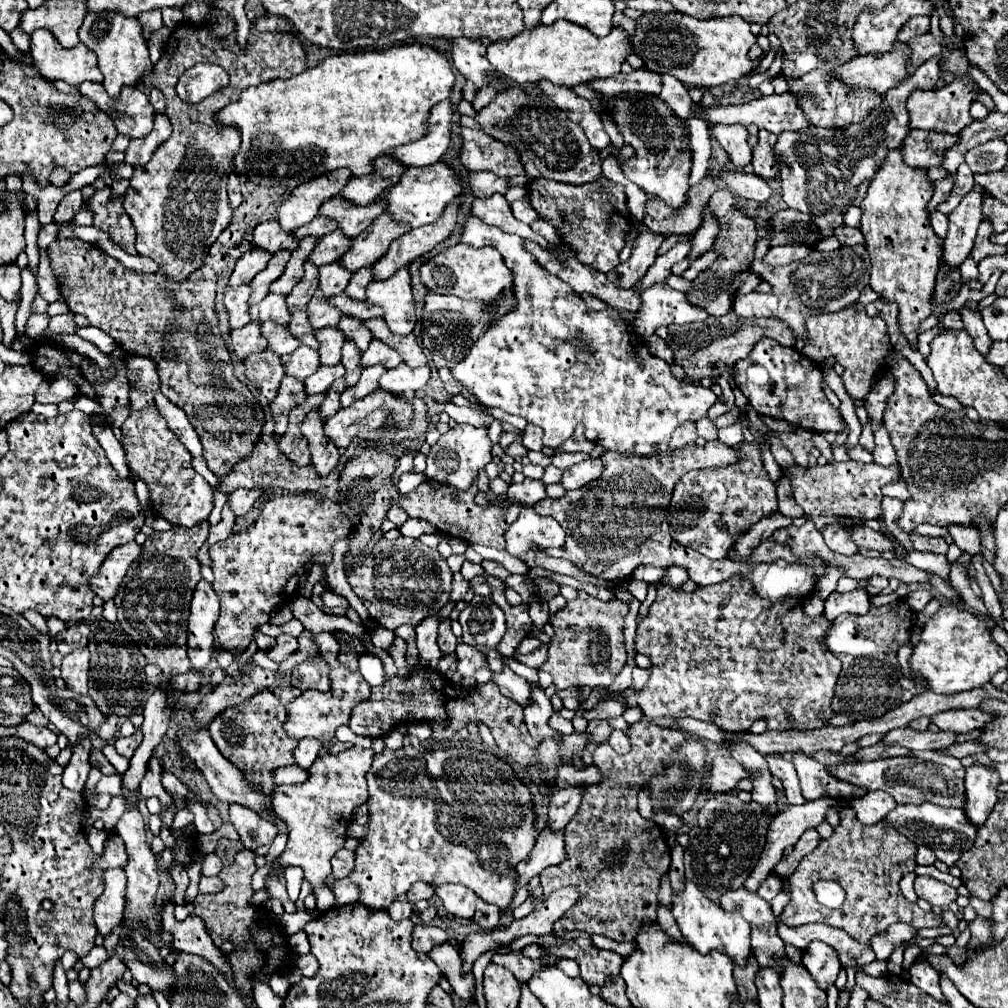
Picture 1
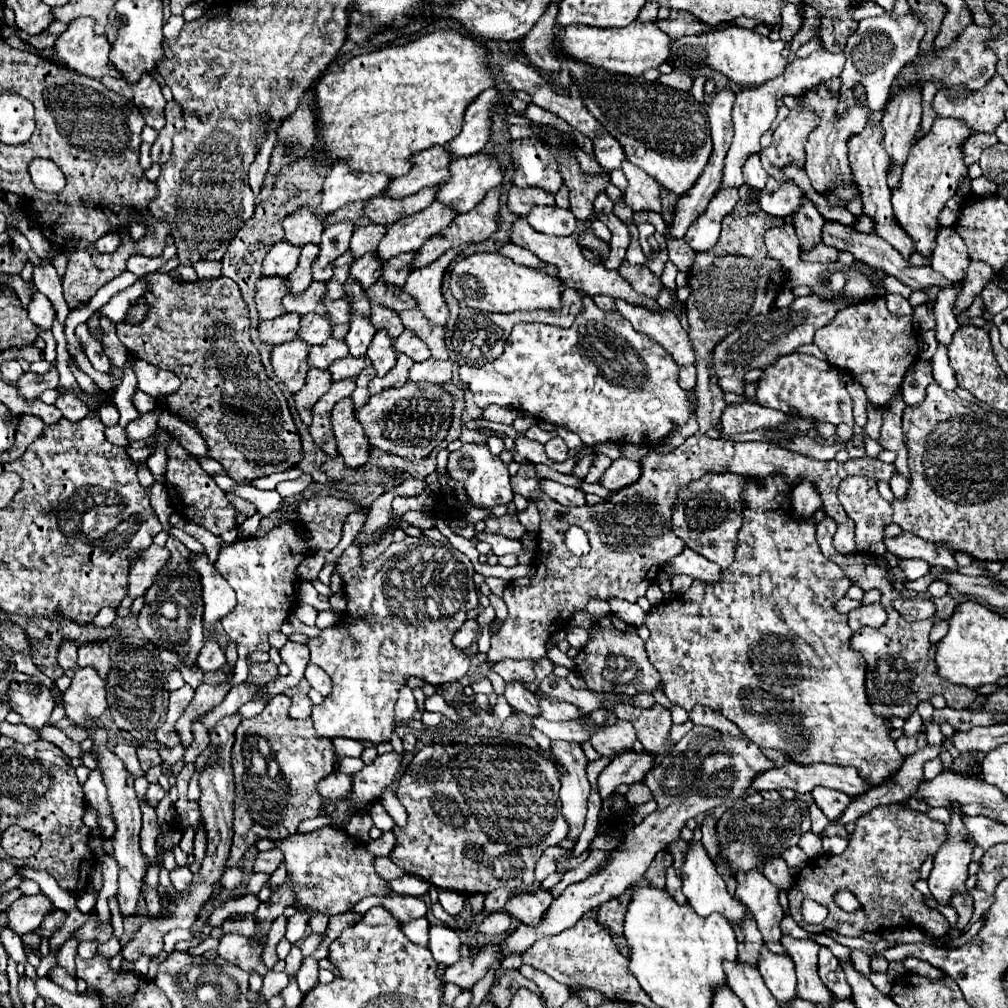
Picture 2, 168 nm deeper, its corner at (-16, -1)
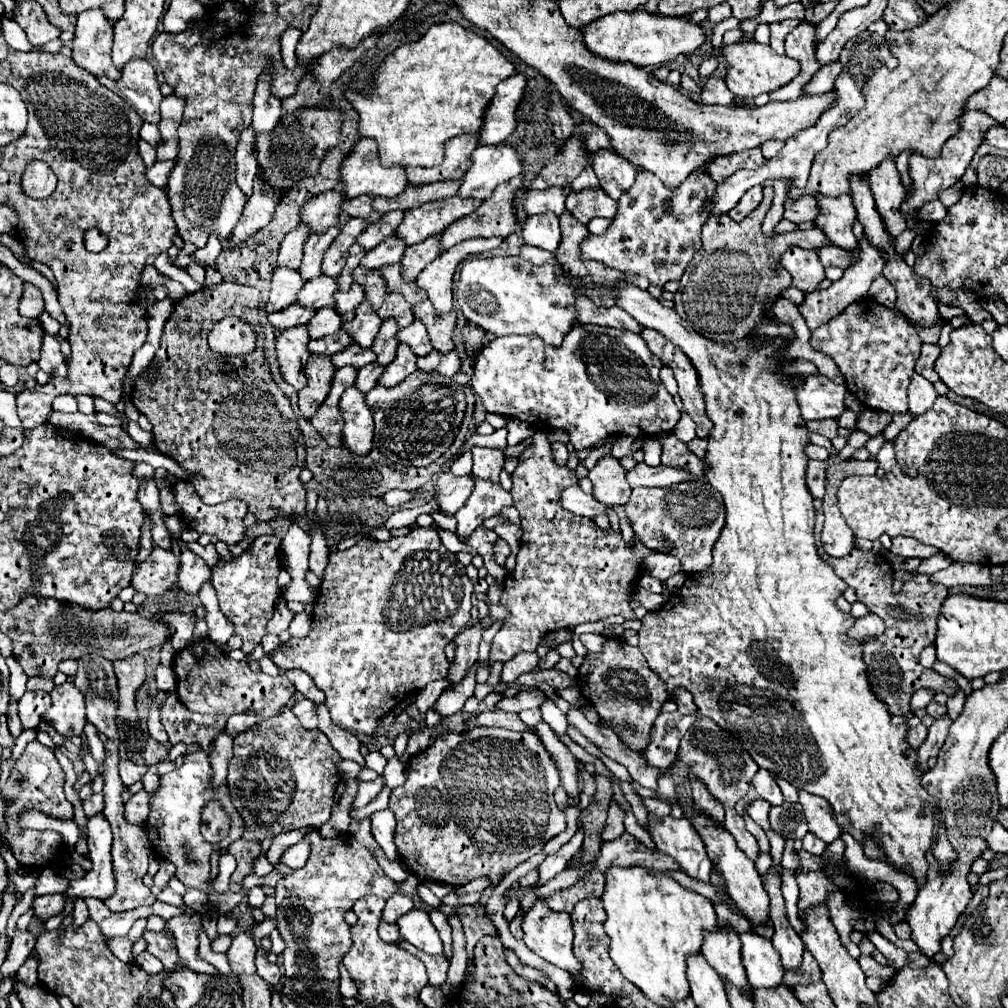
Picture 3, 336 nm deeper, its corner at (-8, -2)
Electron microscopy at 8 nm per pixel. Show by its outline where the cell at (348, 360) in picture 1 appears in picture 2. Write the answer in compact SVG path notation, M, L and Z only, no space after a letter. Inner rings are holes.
M378 330L378 334L372 338L366 358L372 362L372 368L376 370L376 376L388 374L388 370L396 362L396 352L392 348L392 340L388 338L386 330Z

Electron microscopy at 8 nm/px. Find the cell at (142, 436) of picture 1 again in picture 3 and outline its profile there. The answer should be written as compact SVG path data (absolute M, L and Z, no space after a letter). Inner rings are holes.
M178 481L174 495L182 509L182 519L200 535L216 535L218 541L224 541L226 545L236 545L246 537L246 503L230 501L230 505L206 505L188 481Z

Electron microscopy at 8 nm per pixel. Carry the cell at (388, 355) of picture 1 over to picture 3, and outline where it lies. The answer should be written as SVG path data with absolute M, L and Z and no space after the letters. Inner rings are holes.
M418 319L412 325L400 329L398 331L398 339L402 343L408 343L418 357L428 355L432 351L432 345L430 345L430 339L428 339L428 331L426 331L424 323L420 323Z

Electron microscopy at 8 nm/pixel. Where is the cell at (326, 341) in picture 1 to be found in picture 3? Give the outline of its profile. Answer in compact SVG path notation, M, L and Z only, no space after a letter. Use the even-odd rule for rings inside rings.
M362 301L356 309L356 317L348 323L344 323L344 329L350 333L352 341L360 343L362 347L370 347L376 339L376 333L382 325L382 319L376 315L372 305L368 301Z

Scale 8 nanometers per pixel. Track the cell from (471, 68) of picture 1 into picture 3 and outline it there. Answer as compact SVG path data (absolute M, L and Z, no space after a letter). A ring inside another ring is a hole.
M596 151L592 153L594 161L594 173L600 179L600 187L606 195L610 195L614 201L620 199L620 195L632 187L636 179L636 167L628 163L626 159L620 159L616 153L610 151Z

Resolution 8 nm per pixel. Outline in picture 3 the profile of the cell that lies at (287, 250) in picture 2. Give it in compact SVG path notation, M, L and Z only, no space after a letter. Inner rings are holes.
M298 225L294 231L290 231L282 245L280 245L280 255L278 255L278 265L286 265L286 267L292 267L292 269L298 269L300 267L300 259L302 259L302 249L304 249L304 243L308 241L308 227L302 227Z

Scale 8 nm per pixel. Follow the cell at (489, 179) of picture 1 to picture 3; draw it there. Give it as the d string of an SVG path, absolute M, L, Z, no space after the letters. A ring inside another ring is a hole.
M548 187L544 191L526 191L526 199L524 199L524 209L528 215L534 213L554 213L554 215L562 215L564 213L564 189L562 187Z

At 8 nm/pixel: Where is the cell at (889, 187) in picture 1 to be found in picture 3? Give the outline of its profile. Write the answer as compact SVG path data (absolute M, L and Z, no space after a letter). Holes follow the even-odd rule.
M966 111L966 115L962 115L962 127L960 131L948 139L942 147L942 155L938 159L926 159L922 155L910 155L910 179L912 179L912 191L910 195L906 197L906 201L902 203L900 211L902 215L914 215L916 209L920 209L924 203L932 201L938 197L938 193L942 189L948 189L952 187L956 181L962 179L964 171L968 169L976 149L982 145L984 141L984 135L990 127L994 127L994 119L990 115L984 115L982 111Z

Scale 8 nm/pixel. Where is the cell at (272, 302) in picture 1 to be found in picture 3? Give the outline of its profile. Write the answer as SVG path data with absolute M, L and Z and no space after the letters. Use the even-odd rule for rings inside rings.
M322 275L316 277L312 281L308 281L302 291L298 293L298 303L300 305L310 305L314 309L326 307L326 305L334 305L334 293L338 291L338 283L336 279Z

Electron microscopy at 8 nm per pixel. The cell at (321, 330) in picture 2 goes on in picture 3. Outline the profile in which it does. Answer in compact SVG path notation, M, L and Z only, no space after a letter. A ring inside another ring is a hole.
M322 307L308 323L308 331L312 339L336 333L340 327L342 327L342 317L336 311L336 307Z

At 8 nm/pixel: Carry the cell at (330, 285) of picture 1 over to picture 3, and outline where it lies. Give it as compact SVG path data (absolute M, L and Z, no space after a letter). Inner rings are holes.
M392 235L392 237L388 237L384 243L380 243L376 249L368 251L360 265L366 267L366 269L380 269L380 267L384 267L384 265L398 263L398 261L402 259L406 247L408 247L408 245L406 245L400 237Z

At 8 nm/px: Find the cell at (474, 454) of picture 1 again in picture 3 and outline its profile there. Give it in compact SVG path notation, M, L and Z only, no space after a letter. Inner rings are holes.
M476 477L474 481L476 485L468 503L456 513L456 521L458 521L456 537L460 541L466 541L472 535L472 531L484 523L486 517L498 515L502 507L514 505L512 495L506 493L498 483L476 479Z

